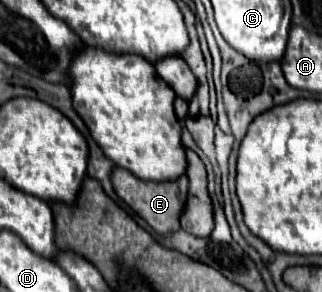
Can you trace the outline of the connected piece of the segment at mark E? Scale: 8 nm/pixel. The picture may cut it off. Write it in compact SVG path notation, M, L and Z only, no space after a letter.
M114 167L110 179L112 179L112 185L114 185L116 195L126 205L130 205L156 233L168 235L168 233L172 233L172 231L176 231L180 227L178 225L178 217L184 211L186 191L188 191L188 179L186 179L186 175L180 175L174 181L156 183L156 181L142 181L134 173L130 173L130 171L122 169L122 167Z

